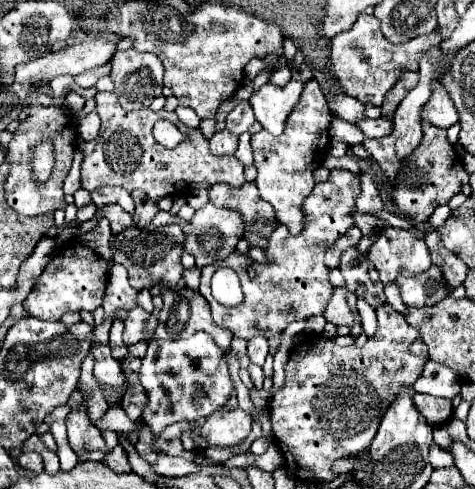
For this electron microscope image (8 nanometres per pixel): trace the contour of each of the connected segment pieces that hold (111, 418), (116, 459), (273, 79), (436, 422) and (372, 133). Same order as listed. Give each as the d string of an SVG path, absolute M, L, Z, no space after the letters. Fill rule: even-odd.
M114 405L112 409L108 409L106 415L100 421L96 421L96 427L98 429L112 429L116 433L126 433L126 435L130 435L138 429L138 425L134 421L130 421L128 415L124 415L120 405Z
M116 445L112 451L110 451L110 455L108 455L108 459L104 459L104 465L108 465L112 471L116 471L116 473L130 473L132 469L130 469L130 465L128 465L128 455L122 451L124 447L122 445Z
M282 65L276 69L269 79L269 83L283 87L291 80L291 71L287 65Z
M416 393L414 395L414 405L420 411L420 415L426 419L426 423L430 427L440 427L446 421L452 419L454 407L452 401L442 399L442 397L432 397L432 395L424 395L424 393Z
M378 117L378 119L360 119L356 121L356 127L366 135L366 137L384 137L392 133L392 121Z

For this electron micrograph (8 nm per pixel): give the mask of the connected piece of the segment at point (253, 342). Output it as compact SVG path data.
M254 337L248 341L248 357L252 363L258 363L258 365L264 365L264 359L268 355L268 341L266 337Z

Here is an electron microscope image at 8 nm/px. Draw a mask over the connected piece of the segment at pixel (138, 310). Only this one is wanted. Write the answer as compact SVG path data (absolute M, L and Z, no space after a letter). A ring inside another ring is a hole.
M134 307L128 317L124 319L124 343L126 345L134 345L138 341L144 341L144 321L148 319L148 313L142 307Z

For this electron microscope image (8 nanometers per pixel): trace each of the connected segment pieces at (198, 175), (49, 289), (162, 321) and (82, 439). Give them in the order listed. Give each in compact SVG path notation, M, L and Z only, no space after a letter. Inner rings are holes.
M112 91L96 93L96 109L102 119L100 135L94 141L84 143L84 161L82 161L82 189L94 191L104 185L120 185L126 191L142 189L154 203L162 197L170 195L188 195L196 189L210 189L216 183L226 183L232 187L240 187L244 179L244 165L236 159L236 155L216 157L208 149L208 141L204 139L200 129L190 129L182 125L176 113L152 111L150 107L142 107L138 111L126 111L118 103ZM168 119L172 121L188 139L182 141L174 149L166 149L152 137L152 127L156 121Z
M80 241L68 245L52 257L42 275L38 277L36 287L28 295L30 315L40 319L60 319L66 311L94 311L102 305L102 297L108 283L108 265L92 249L84 247Z
M180 289L178 293L162 293L160 297L164 299L164 307L158 313L158 327L156 327L154 337L162 337L162 339L184 339L184 337L192 337L196 331L204 331L204 333L208 333L212 337L212 341L220 347L220 351L224 351L224 353L230 351L230 343L232 343L234 333L228 331L228 329L224 329L224 327L218 327L212 321L208 301L198 291Z
M78 389L68 399L68 405L72 405L70 415L66 417L68 443L70 443L72 451L78 457L84 457L84 455L88 455L92 451L106 449L106 443L104 443L100 431L88 421L88 415L84 411L84 397L82 397L82 393Z

